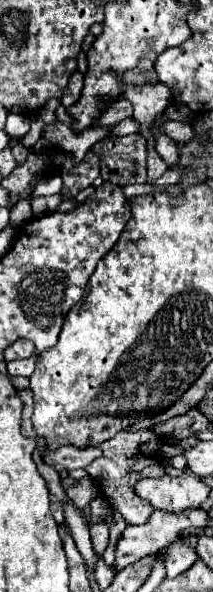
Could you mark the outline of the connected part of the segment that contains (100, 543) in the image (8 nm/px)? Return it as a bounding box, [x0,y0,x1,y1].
[90,521,109,556]

